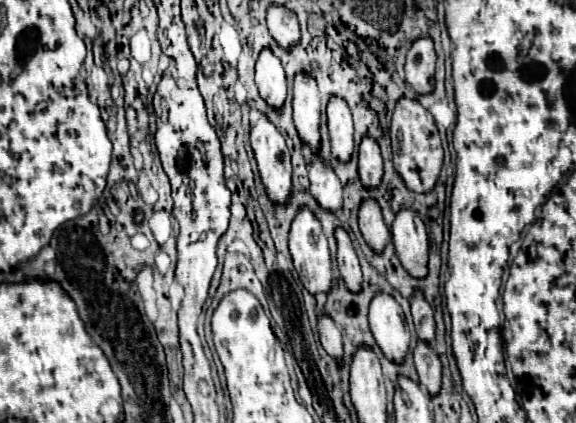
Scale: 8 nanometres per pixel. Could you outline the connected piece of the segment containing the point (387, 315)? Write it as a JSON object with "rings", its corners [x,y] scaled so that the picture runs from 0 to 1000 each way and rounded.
{"rings":[[[656,690],[642,714],[639,757],[649,804],[663,823],[670,846],[684,856],[698,856],[708,832],[712,790],[701,771],[694,719],[677,695]]]}

